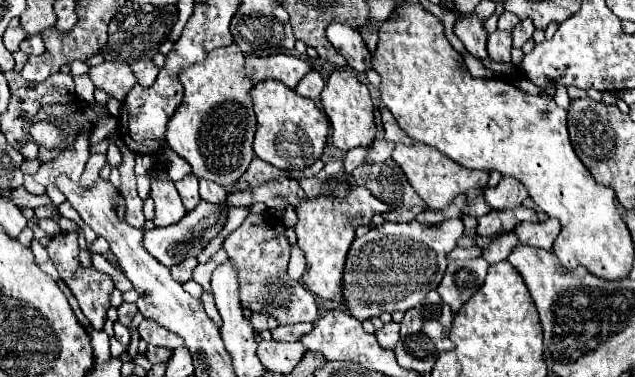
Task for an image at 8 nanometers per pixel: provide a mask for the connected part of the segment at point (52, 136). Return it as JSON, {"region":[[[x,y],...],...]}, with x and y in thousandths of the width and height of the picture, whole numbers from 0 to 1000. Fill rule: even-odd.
{"region":[[[55,324],[49,334],[49,361],[58,382],[68,382],[71,393],[87,393],[90,382],[99,382],[102,377],[102,361],[96,345],[90,345],[83,329],[77,324]]]}

